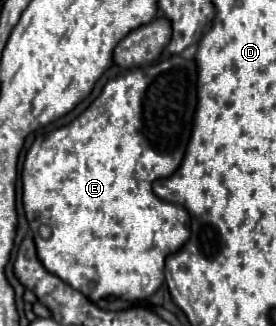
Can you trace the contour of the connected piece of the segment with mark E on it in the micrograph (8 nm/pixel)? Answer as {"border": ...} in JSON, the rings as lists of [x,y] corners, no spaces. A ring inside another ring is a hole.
{"border":[[[172,56],[164,62],[154,64],[154,66],[136,68],[136,70],[130,70],[122,76],[116,76],[116,78],[106,82],[102,94],[78,118],[74,118],[70,124],[54,130],[54,134],[48,132],[48,134],[36,136],[34,144],[30,146],[30,150],[26,154],[24,168],[22,168],[24,212],[26,212],[26,218],[28,218],[28,224],[34,232],[36,248],[40,246],[38,248],[40,250],[40,262],[50,274],[58,276],[60,280],[64,280],[66,284],[70,284],[72,288],[82,292],[92,302],[98,302],[100,298],[106,298],[106,296],[118,296],[118,298],[132,300],[132,302],[150,298],[164,282],[164,260],[166,260],[166,256],[178,252],[186,244],[186,240],[190,238],[190,230],[188,230],[190,216],[188,216],[186,208],[182,208],[178,204],[164,202],[158,196],[154,196],[152,182],[156,178],[170,176],[180,166],[180,162],[184,158],[184,152],[186,152],[186,146],[188,146],[188,140],[190,140],[190,134],[192,134],[192,120],[194,120],[194,110],[196,110],[196,100],[198,100],[198,96],[196,96],[196,78],[198,78],[198,74],[196,74],[194,60],[186,60],[182,56]],[[42,224],[50,226],[50,230],[52,230],[52,236],[48,240],[38,236],[38,228]]]}

